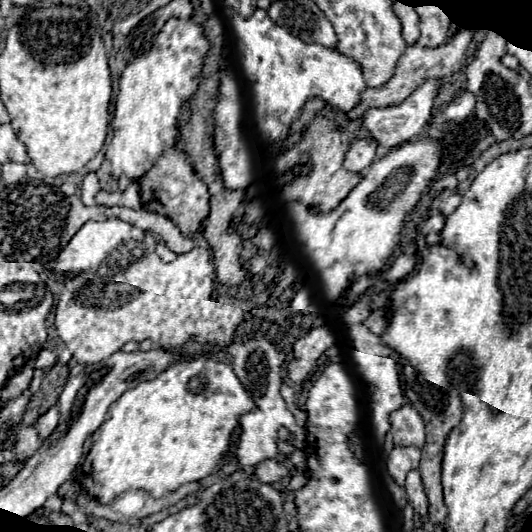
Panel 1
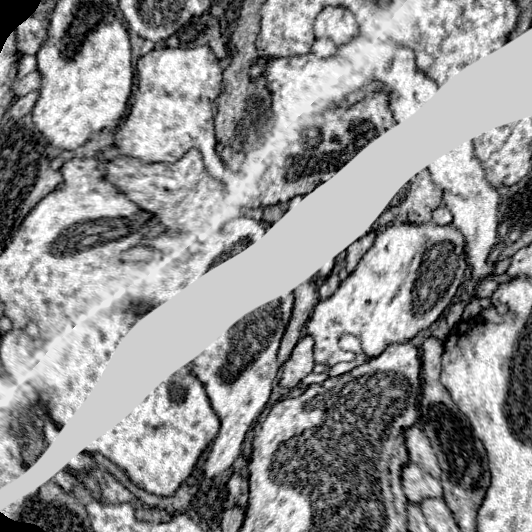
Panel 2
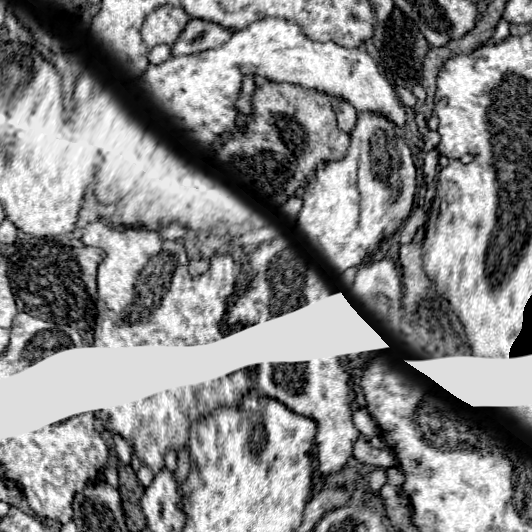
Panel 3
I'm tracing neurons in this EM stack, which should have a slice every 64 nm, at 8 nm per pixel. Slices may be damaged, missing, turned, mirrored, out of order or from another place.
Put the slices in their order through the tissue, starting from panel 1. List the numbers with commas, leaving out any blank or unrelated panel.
1, 3, 2

